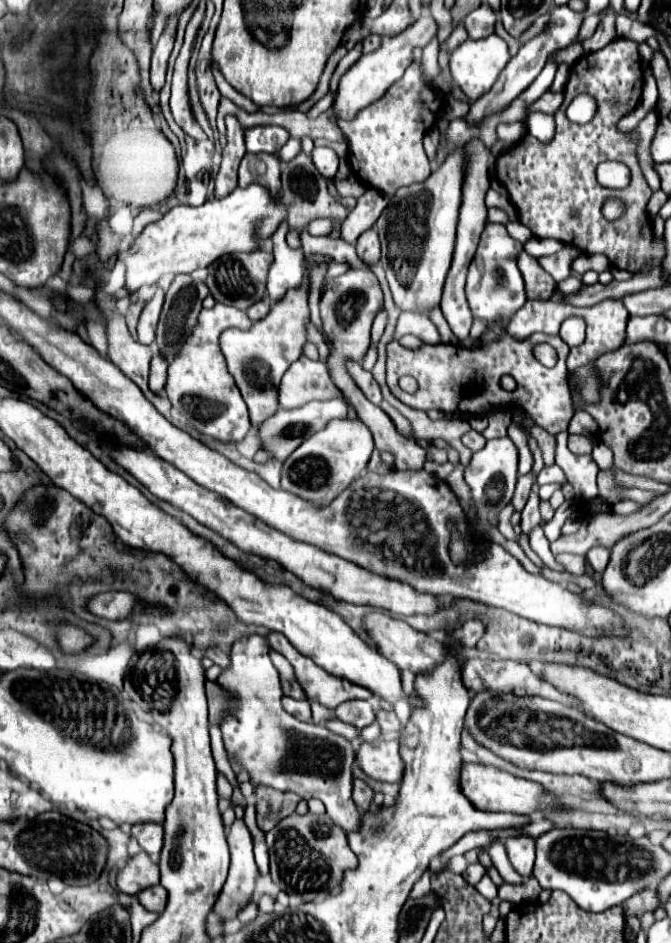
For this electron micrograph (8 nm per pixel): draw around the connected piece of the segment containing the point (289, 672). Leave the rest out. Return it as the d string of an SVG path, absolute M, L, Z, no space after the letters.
M272 651L272 659L274 659L274 665L276 669L280 669L280 677L282 677L282 689L284 689L284 695L292 697L292 699L306 699L304 695L304 689L302 685L298 685L298 679L294 675L294 669L292 665L276 651Z

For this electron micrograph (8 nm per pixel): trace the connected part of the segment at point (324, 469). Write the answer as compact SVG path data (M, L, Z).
M332 419L322 431L308 437L282 465L282 489L316 505L330 503L364 469L374 451L370 429L360 419Z

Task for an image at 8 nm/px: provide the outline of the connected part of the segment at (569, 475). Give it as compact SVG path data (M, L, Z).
M562 431L556 435L556 465L564 471L568 483L574 487L574 495L578 499L590 501L598 497L598 487L596 487L596 475L598 475L598 465L594 463L592 457L578 457L570 453L568 449L568 433Z

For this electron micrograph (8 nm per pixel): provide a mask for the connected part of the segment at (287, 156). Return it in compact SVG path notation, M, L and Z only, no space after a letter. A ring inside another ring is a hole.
M290 139L280 151L278 151L278 157L280 157L280 161L290 161L296 153L300 151L300 141L296 141L296 139Z

